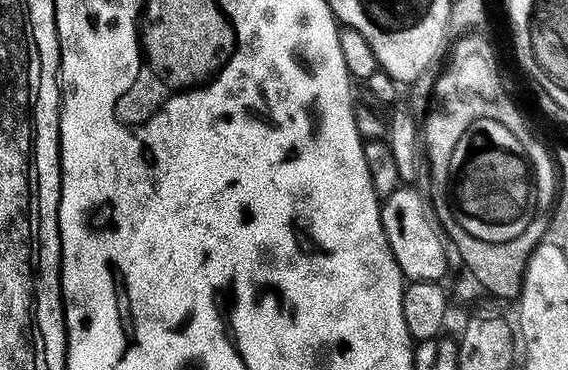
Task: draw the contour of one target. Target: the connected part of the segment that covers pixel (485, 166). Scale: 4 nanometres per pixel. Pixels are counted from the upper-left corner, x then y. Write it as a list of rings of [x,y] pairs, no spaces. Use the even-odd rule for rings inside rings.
[[[478,118],[475,122],[469,124],[452,150],[451,182],[449,178],[449,194],[453,199],[453,209],[455,218],[477,240],[486,242],[504,242],[513,240],[525,232],[525,228],[536,217],[537,205],[535,200],[535,191],[533,189],[532,169],[528,165],[527,156],[517,136],[509,132],[503,123],[497,120]]]

